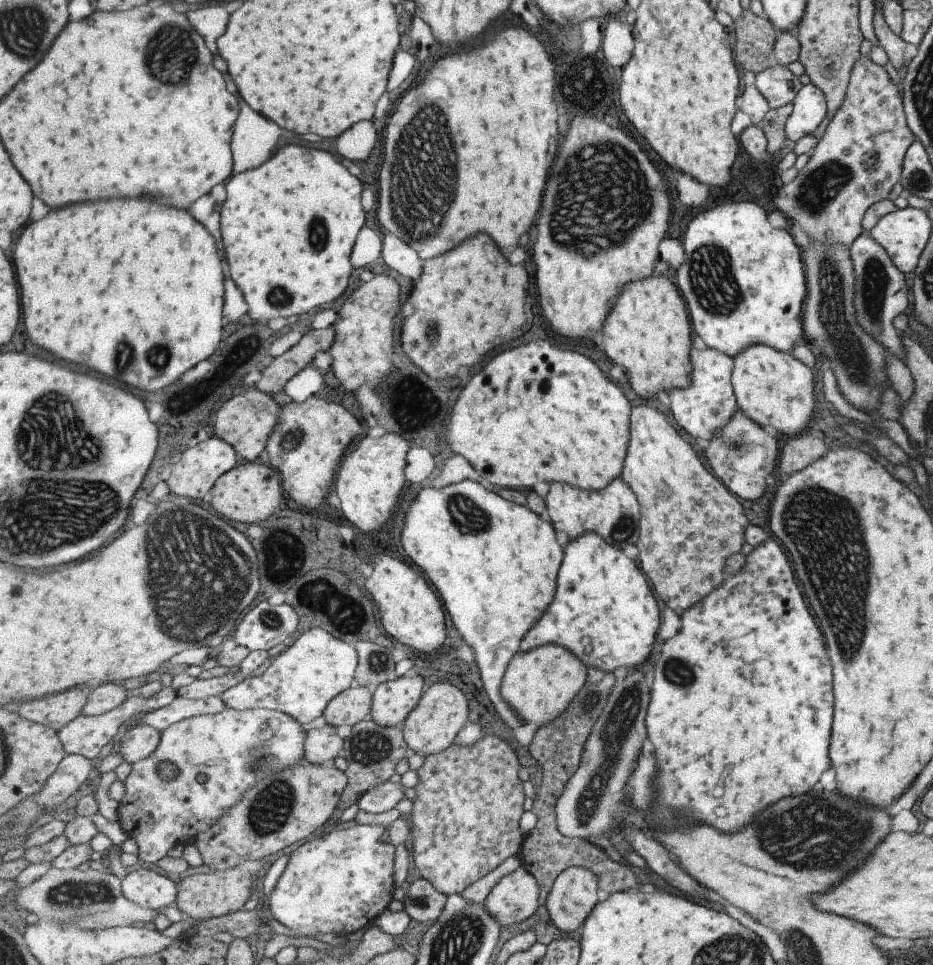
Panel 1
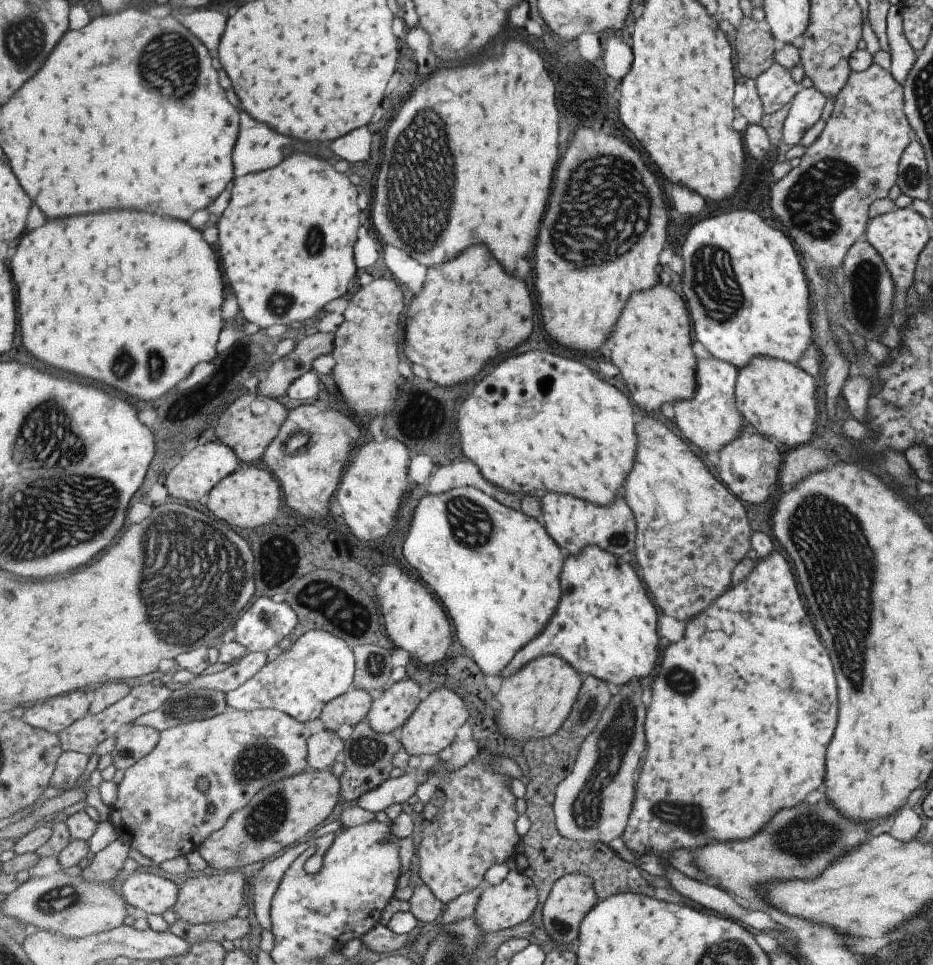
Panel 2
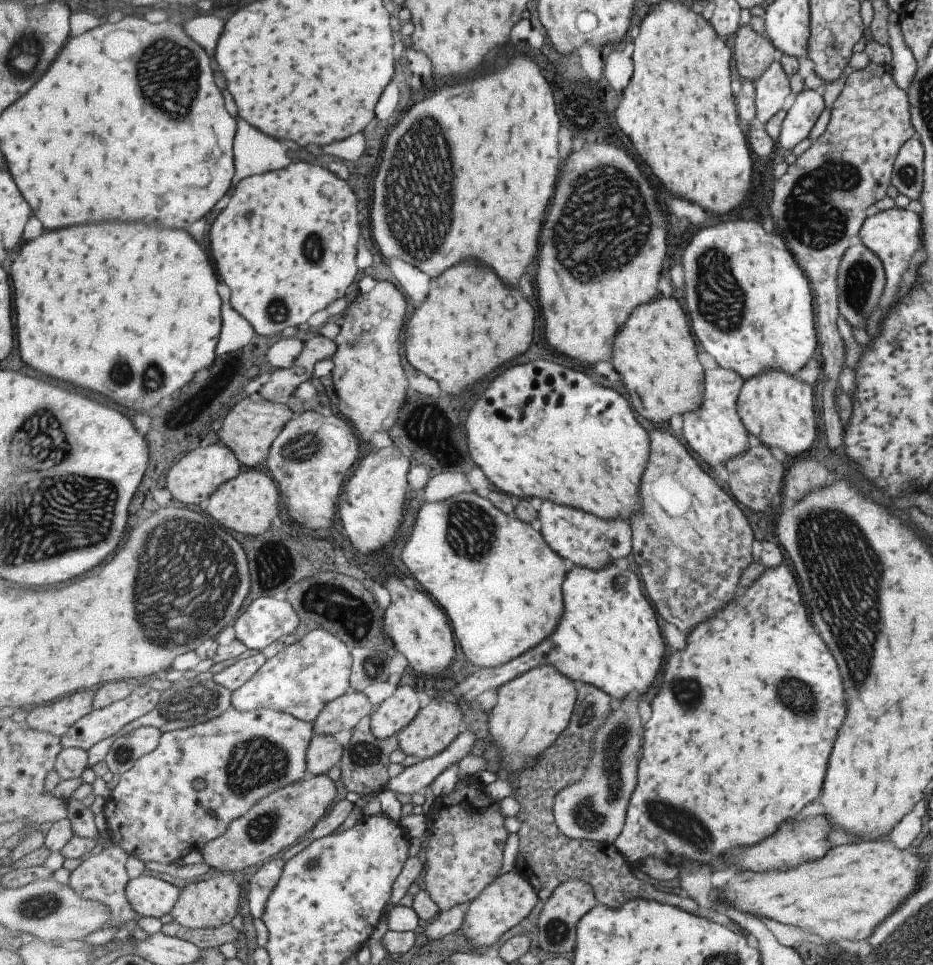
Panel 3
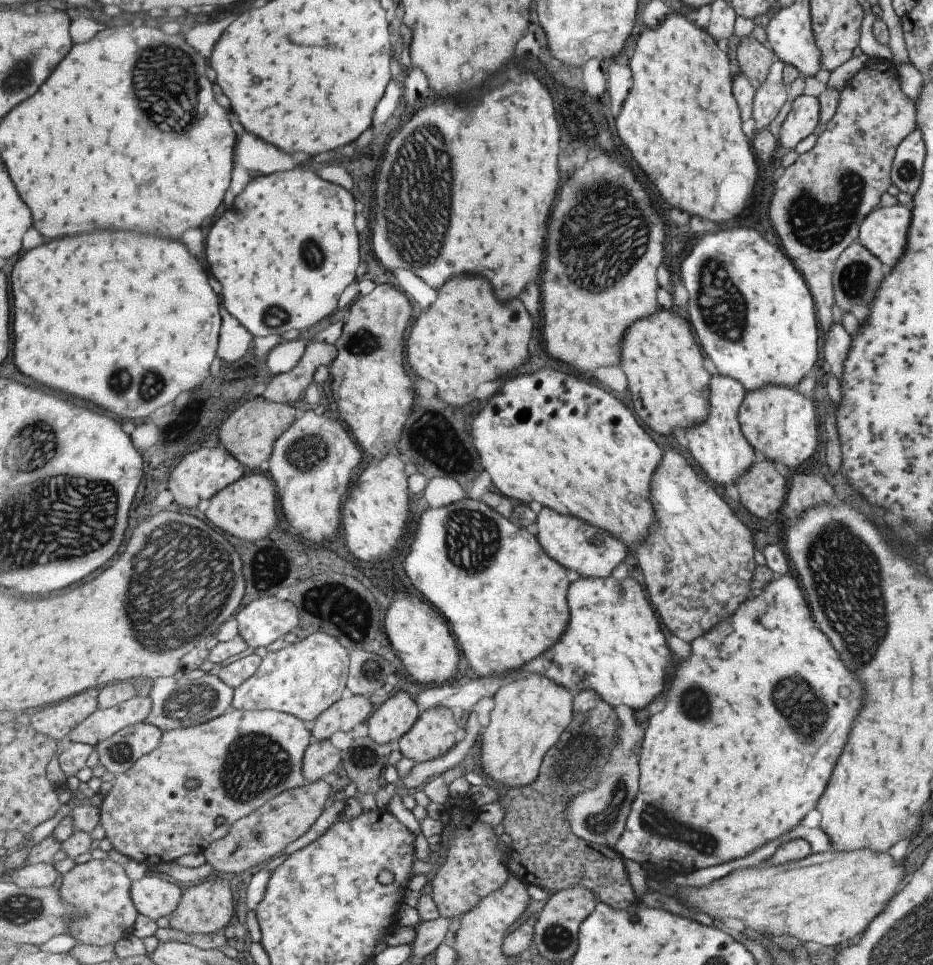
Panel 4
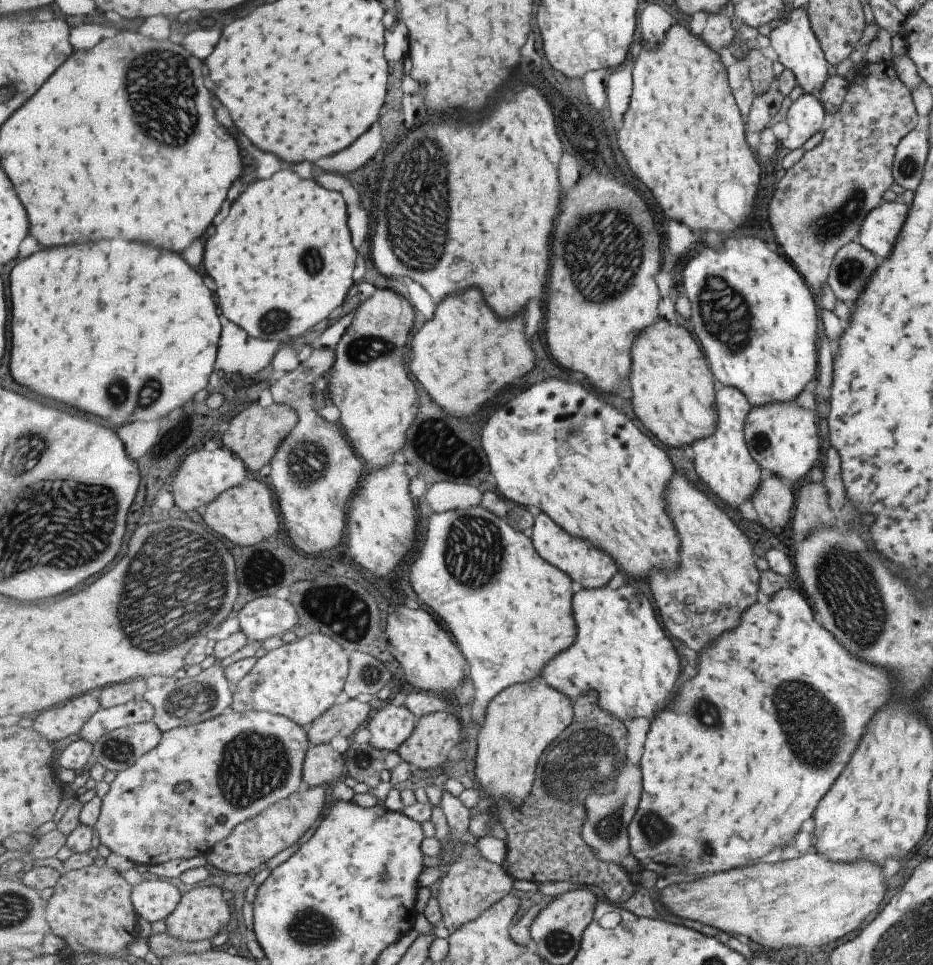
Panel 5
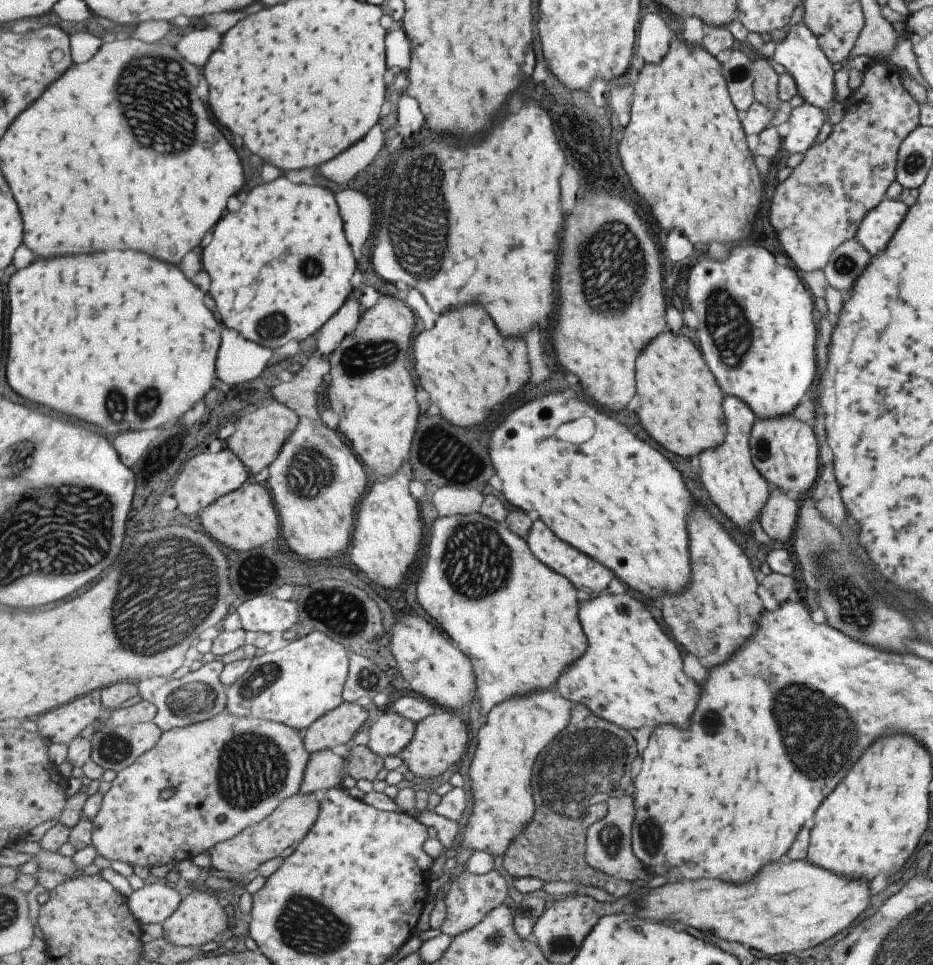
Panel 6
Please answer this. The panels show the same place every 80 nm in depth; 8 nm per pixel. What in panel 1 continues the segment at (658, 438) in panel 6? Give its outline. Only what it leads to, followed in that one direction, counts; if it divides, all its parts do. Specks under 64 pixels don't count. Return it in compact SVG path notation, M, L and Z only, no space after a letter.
M652 276L625 287L617 306L602 330L605 355L625 368L633 392L647 400L659 392L687 388L692 383L691 320L677 286L661 276Z

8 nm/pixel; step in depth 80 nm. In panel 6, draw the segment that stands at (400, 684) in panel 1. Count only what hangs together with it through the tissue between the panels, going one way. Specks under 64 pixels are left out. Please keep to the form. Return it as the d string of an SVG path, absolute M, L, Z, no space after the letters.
M383 712L370 728L367 745L380 756L400 756L416 737L417 725L404 716Z

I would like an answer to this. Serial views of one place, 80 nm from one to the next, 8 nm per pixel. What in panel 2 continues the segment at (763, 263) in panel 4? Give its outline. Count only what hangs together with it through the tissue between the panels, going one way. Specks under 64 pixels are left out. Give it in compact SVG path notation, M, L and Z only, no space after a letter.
M747 210L713 216L693 228L683 246L683 258L683 292L693 314L693 330L713 357L738 369L747 367L751 359L762 355L797 366L797 360L812 351L815 345L811 340L810 290L791 240L787 240L779 228L769 228L757 214Z

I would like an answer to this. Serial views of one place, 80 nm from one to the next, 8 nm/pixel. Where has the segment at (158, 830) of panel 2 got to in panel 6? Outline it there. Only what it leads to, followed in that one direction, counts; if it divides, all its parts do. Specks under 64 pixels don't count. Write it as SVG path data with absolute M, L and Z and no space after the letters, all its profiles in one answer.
M227 708L215 716L215 718L195 723L194 725L179 726L164 731L153 750L143 754L135 764L118 772L112 785L103 798L102 808L97 817L93 820L93 845L100 856L112 860L120 860L128 863L132 867L141 866L150 870L155 866L177 864L177 862L189 860L193 861L203 852L211 852L215 846L220 845L231 838L237 836L248 828L265 820L281 802L287 798L293 797L300 793L301 786L304 783L305 770L308 770L310 754L305 749L303 732L292 729L290 726L258 719L255 717L236 717L231 714Z

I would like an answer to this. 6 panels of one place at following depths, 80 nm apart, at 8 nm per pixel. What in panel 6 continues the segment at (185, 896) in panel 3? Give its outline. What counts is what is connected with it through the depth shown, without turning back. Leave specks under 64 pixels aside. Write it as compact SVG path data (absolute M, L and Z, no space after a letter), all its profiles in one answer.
M193 891L184 900L182 900L180 909L173 917L163 923L165 930L164 938L176 946L200 947L211 941L218 941L225 937L227 933L227 912L225 907L219 904L219 900L209 894L209 892Z

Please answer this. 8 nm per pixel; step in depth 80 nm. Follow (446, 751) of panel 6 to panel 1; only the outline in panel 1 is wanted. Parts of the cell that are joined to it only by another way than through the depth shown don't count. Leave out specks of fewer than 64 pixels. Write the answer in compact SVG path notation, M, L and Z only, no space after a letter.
M438 682L426 690L420 704L403 723L404 739L410 746L411 752L425 756L434 755L453 746L457 734L469 721L469 704L465 694L453 684Z

